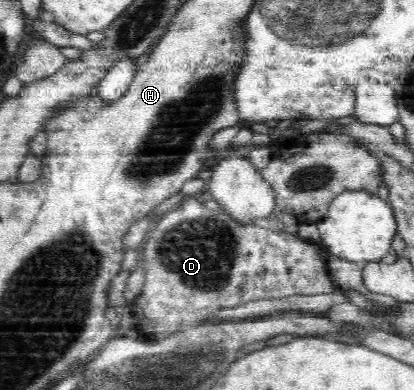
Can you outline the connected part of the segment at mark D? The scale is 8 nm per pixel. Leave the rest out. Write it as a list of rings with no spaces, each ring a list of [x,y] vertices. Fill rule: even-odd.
[[[187,199],[179,209],[162,216],[163,219],[157,221],[149,239],[146,239],[145,247],[140,248],[143,253],[141,269],[145,269],[147,277],[141,295],[133,300],[131,308],[134,328],[140,334],[182,332],[203,323],[207,316],[223,308],[234,308],[250,301],[327,294],[338,289],[327,269],[330,254],[319,244],[285,231],[243,225],[229,216],[227,223],[223,219],[219,221],[217,212],[203,209],[197,199]]]

